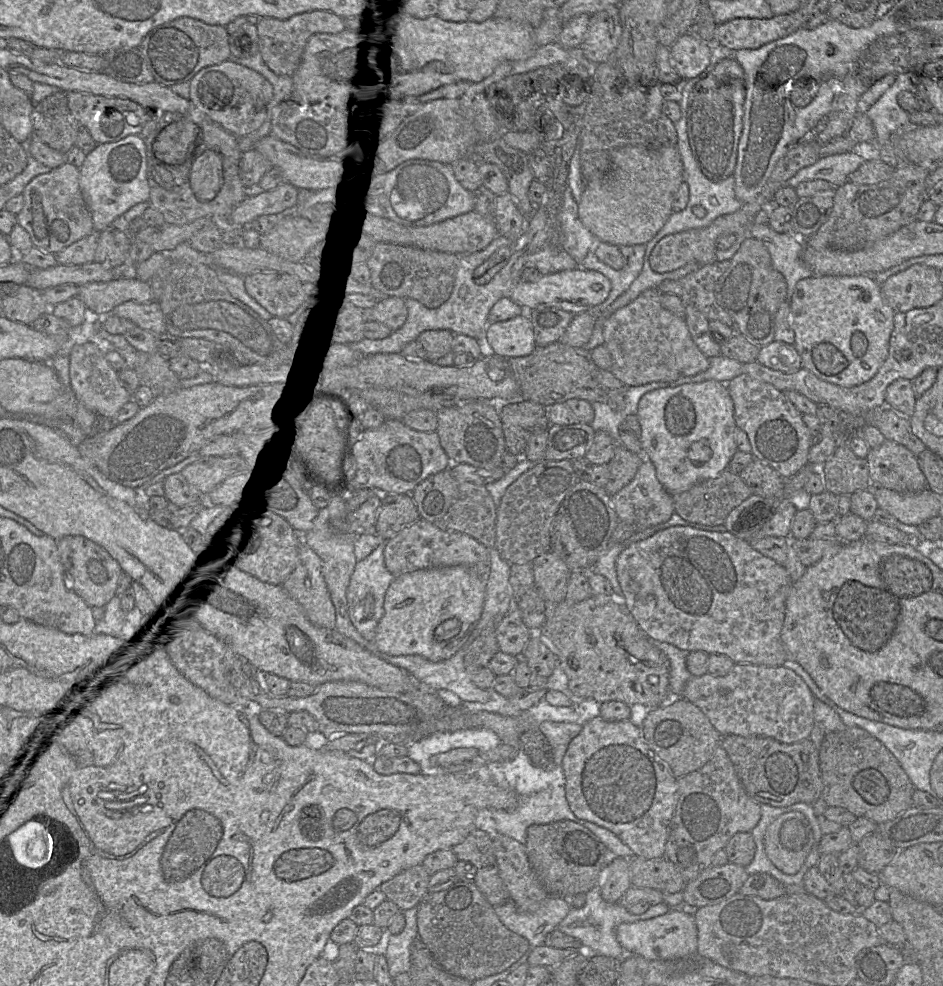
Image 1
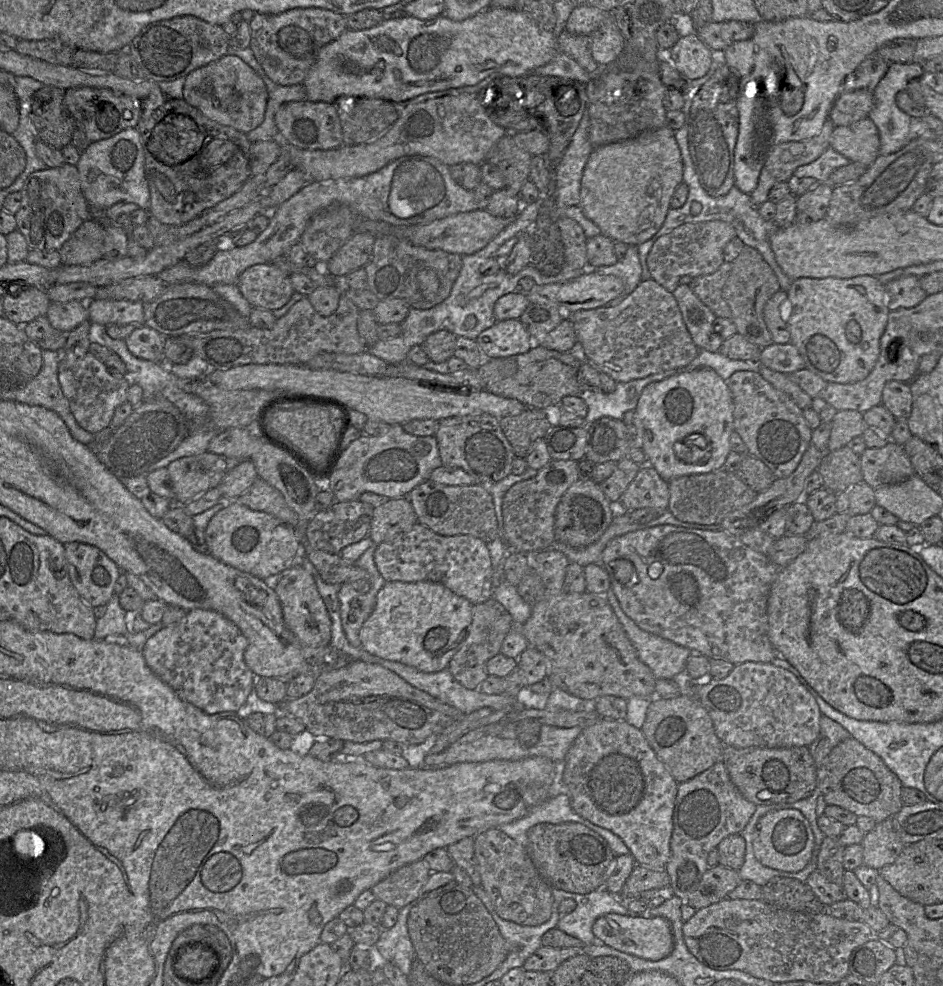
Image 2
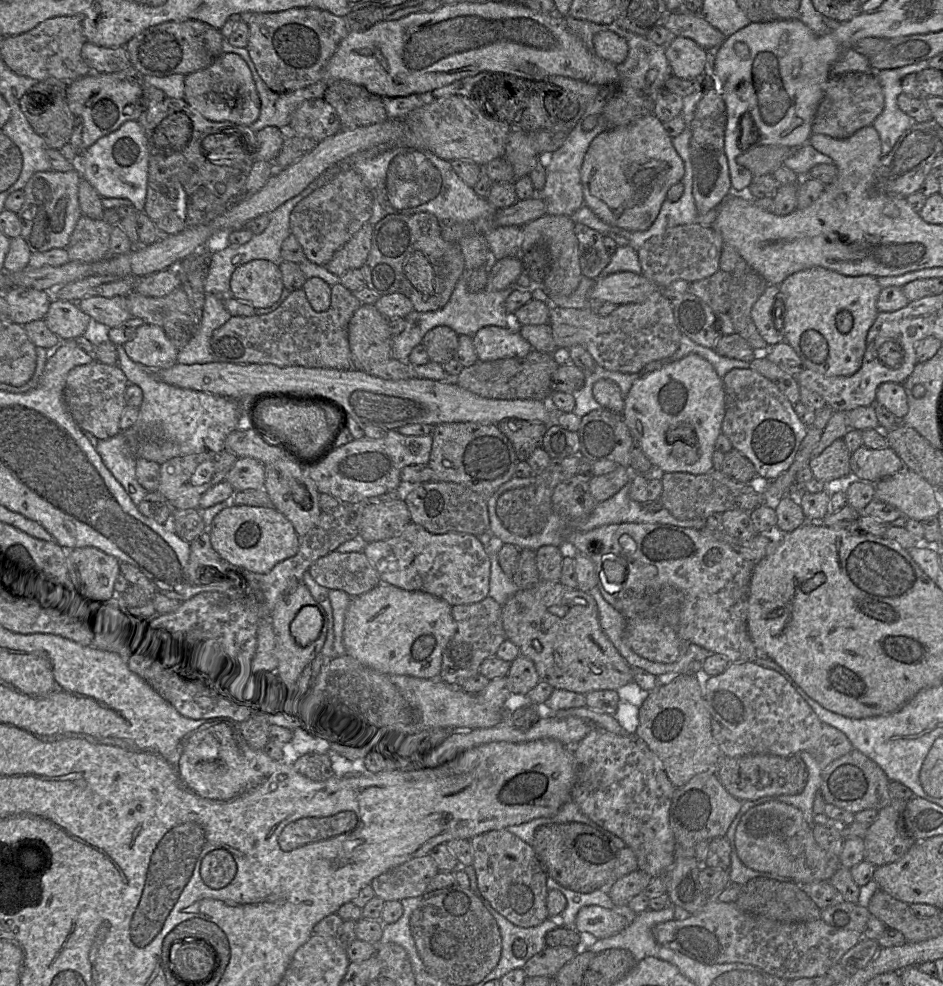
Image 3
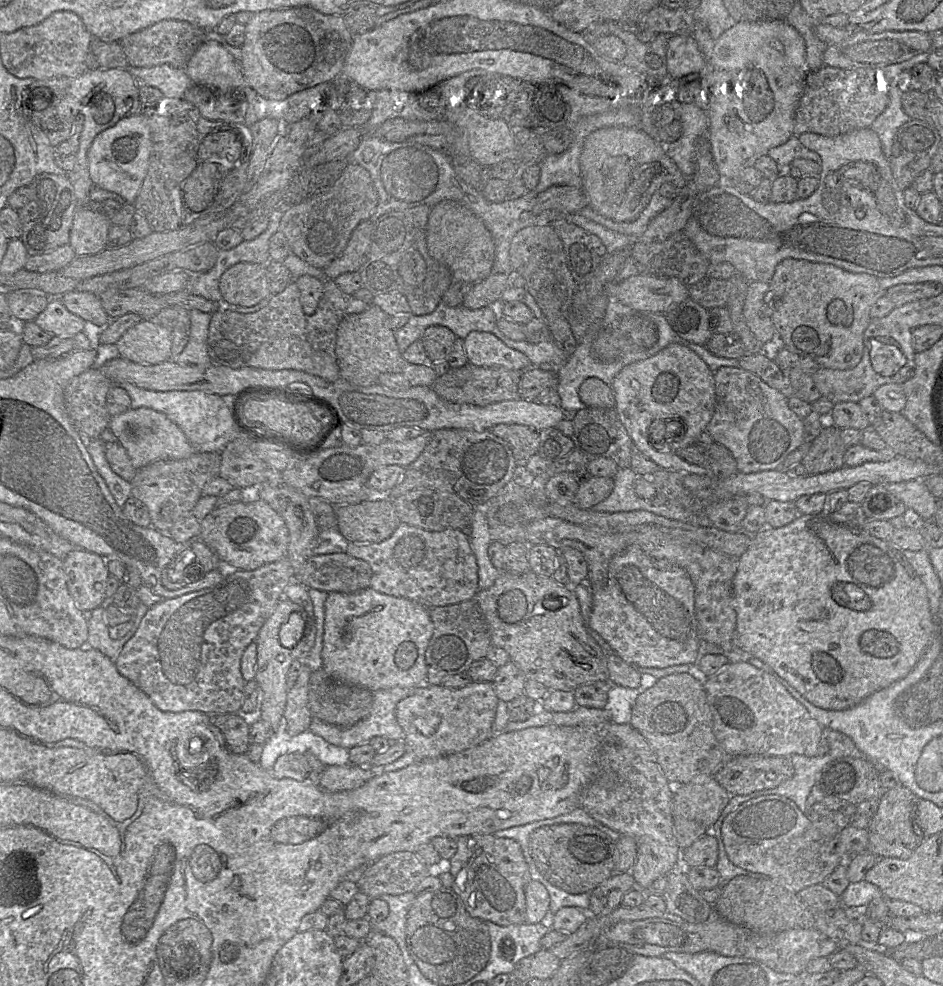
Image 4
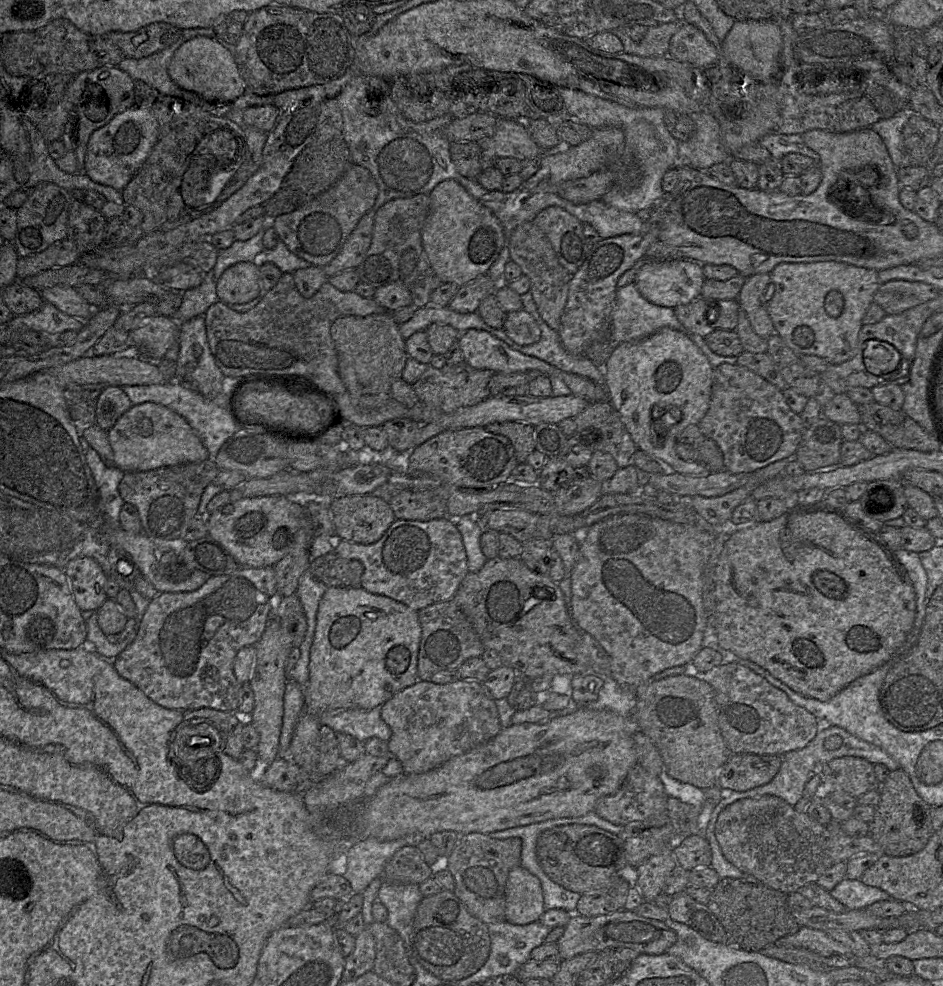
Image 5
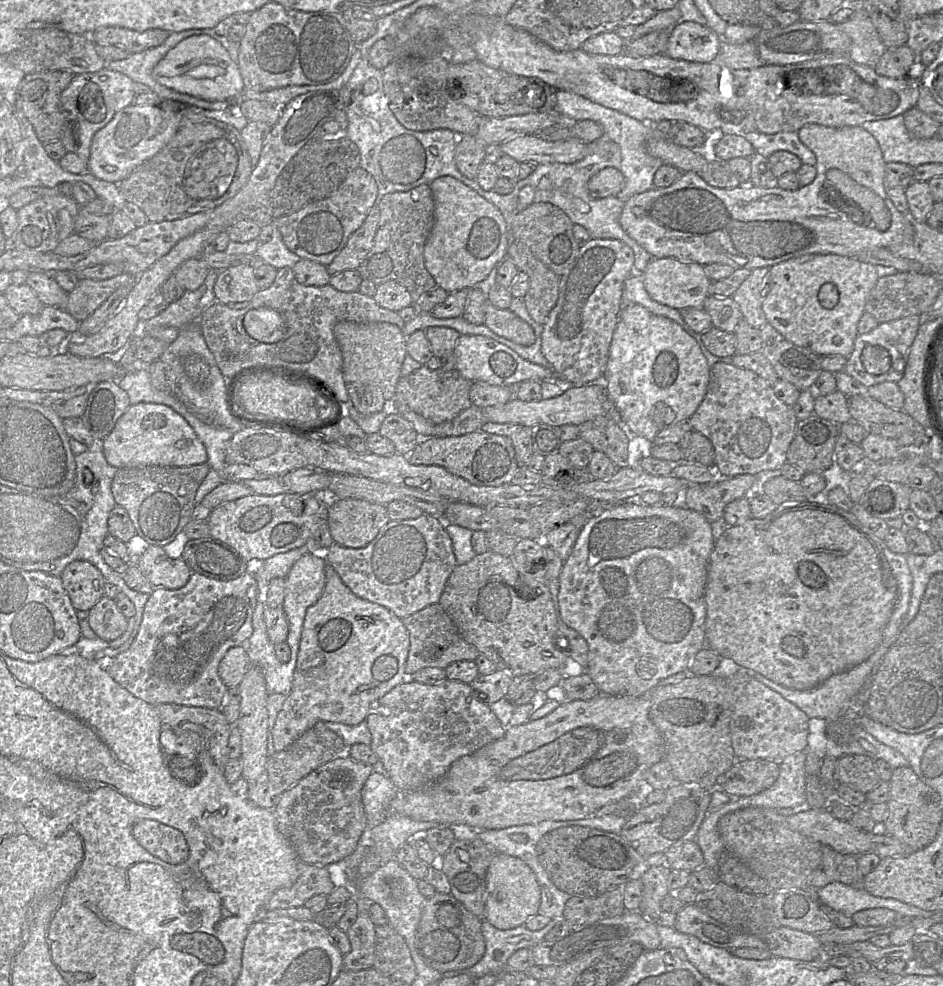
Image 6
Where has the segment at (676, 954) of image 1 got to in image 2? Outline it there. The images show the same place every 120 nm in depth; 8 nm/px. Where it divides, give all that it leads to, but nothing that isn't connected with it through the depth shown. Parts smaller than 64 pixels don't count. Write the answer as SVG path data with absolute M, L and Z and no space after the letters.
M608 913L600 916L593 924L593 933L604 944L621 952L651 961L669 956L674 949L671 923L663 917L643 918Z

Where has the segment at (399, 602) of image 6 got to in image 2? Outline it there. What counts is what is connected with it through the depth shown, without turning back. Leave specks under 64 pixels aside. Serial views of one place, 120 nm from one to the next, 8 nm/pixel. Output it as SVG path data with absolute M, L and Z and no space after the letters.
M416 523L410 530L378 544L374 561L386 582L438 582L473 605L492 597L492 561L486 542L471 535L442 536Z

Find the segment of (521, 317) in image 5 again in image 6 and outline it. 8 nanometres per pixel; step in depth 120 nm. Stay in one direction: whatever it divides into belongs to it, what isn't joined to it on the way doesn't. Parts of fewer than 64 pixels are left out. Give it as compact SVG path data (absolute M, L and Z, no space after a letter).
M486 302L484 314L484 325L495 334L520 345L535 342L533 328L509 309L499 309Z

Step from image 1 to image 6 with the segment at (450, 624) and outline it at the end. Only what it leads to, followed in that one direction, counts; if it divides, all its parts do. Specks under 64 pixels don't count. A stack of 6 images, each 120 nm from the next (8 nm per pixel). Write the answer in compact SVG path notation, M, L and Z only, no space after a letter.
M325 567L325 587L319 600L307 609L299 645L292 689L286 696L272 729L276 751L295 742L317 722L337 722L350 726L364 721L375 703L394 687L406 681L409 633L402 619L387 608L357 597L337 572Z

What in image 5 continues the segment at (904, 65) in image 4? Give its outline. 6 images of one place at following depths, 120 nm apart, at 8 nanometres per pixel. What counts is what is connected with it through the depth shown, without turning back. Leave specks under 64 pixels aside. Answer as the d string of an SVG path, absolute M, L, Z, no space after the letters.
M906 107L894 116L879 120L870 126L870 129L883 140L889 156L897 168L912 166L909 165L909 157L906 156L902 147L902 129L913 113L910 107Z

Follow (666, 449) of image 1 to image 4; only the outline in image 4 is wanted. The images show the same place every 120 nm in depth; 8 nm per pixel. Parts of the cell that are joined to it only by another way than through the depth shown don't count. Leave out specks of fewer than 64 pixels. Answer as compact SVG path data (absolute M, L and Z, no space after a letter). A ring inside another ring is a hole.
M672 343L655 355L625 366L614 378L612 389L615 396L615 410L626 428L636 449L655 462L660 469L689 472L697 475L707 474L705 467L689 463L673 451L658 449L663 443L663 426L674 420L666 443L676 438L676 432L684 426L686 435L684 447L691 445L699 435L706 431L715 411L714 372L690 348L681 343ZM654 421L664 421L653 428ZM664 424L664 425L663 425Z

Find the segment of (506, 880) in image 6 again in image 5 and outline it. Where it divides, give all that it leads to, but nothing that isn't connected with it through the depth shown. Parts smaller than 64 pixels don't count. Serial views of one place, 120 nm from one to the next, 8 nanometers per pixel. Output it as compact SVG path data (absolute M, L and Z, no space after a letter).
M521 865L508 875L505 898L505 921L511 924L537 922L545 911L540 880Z

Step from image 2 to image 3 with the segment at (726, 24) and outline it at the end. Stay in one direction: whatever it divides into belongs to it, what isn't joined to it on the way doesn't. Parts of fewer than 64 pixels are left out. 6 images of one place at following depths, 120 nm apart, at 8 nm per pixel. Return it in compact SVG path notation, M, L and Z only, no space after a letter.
M685 9L669 12L663 25L674 35L690 38L706 50L717 49L725 39L725 36L701 15Z

